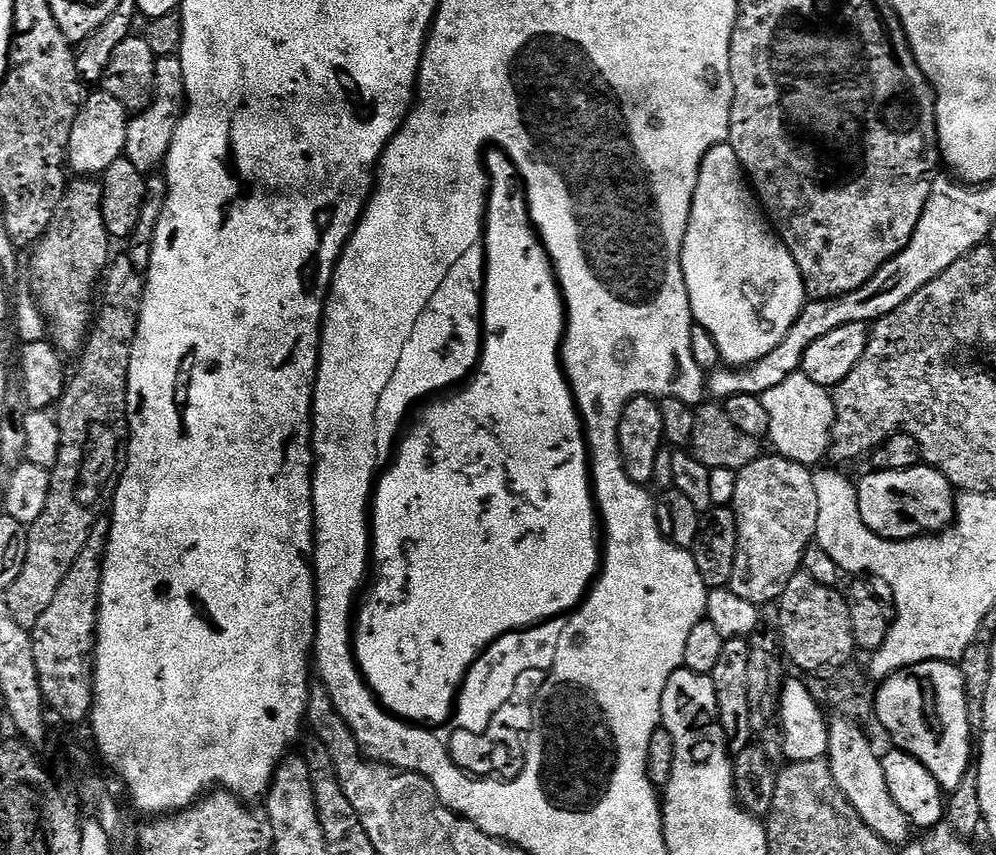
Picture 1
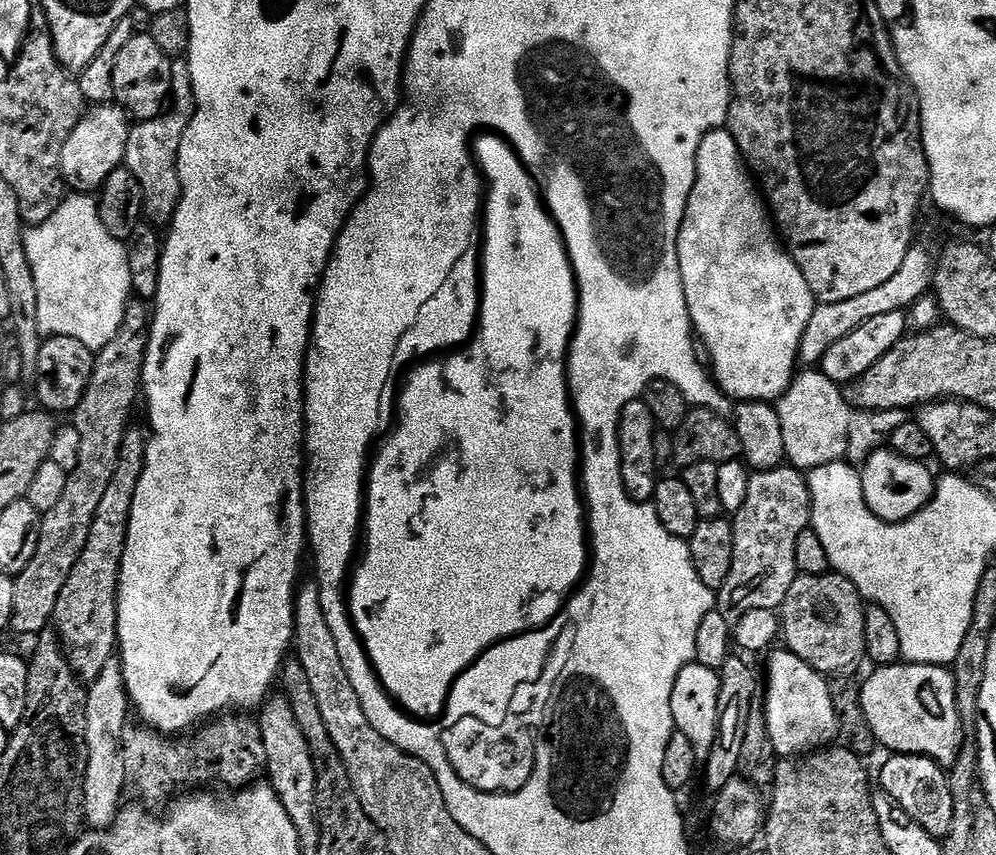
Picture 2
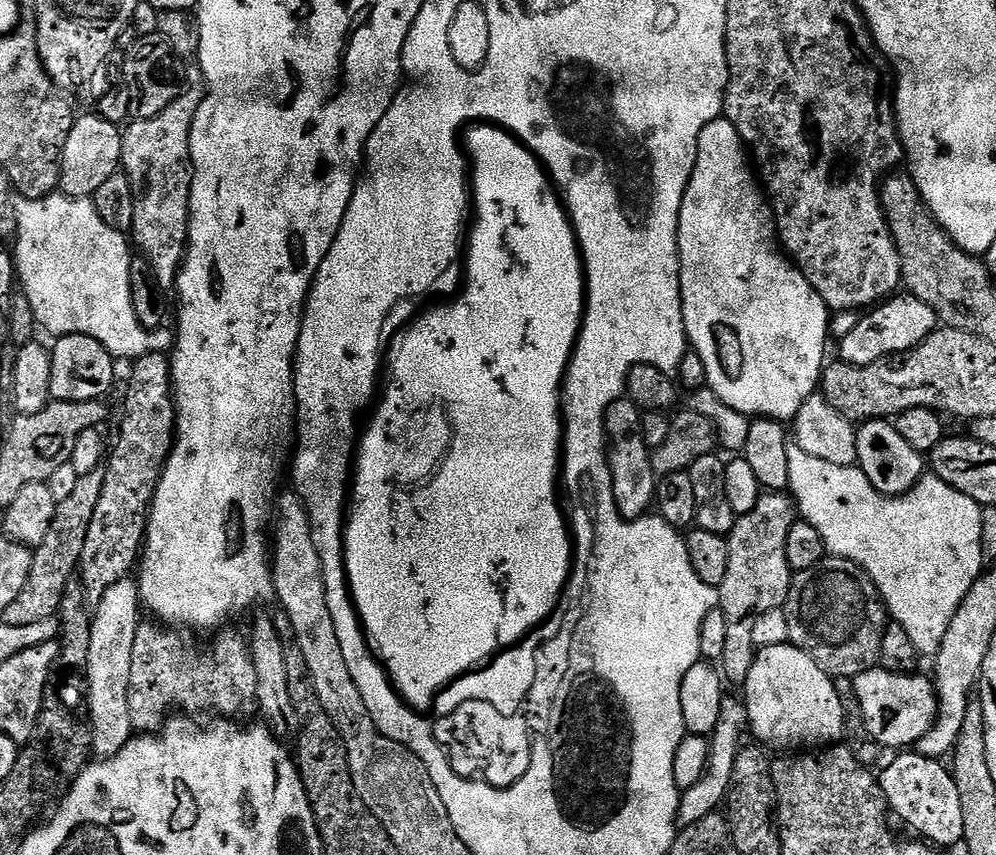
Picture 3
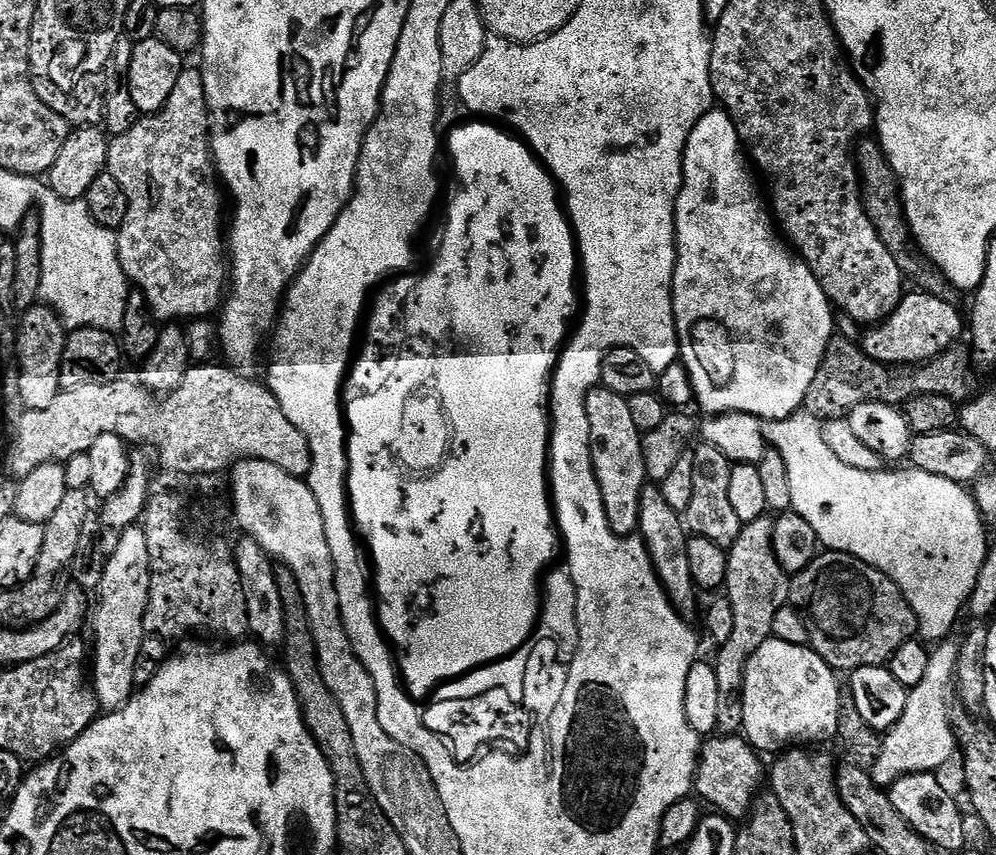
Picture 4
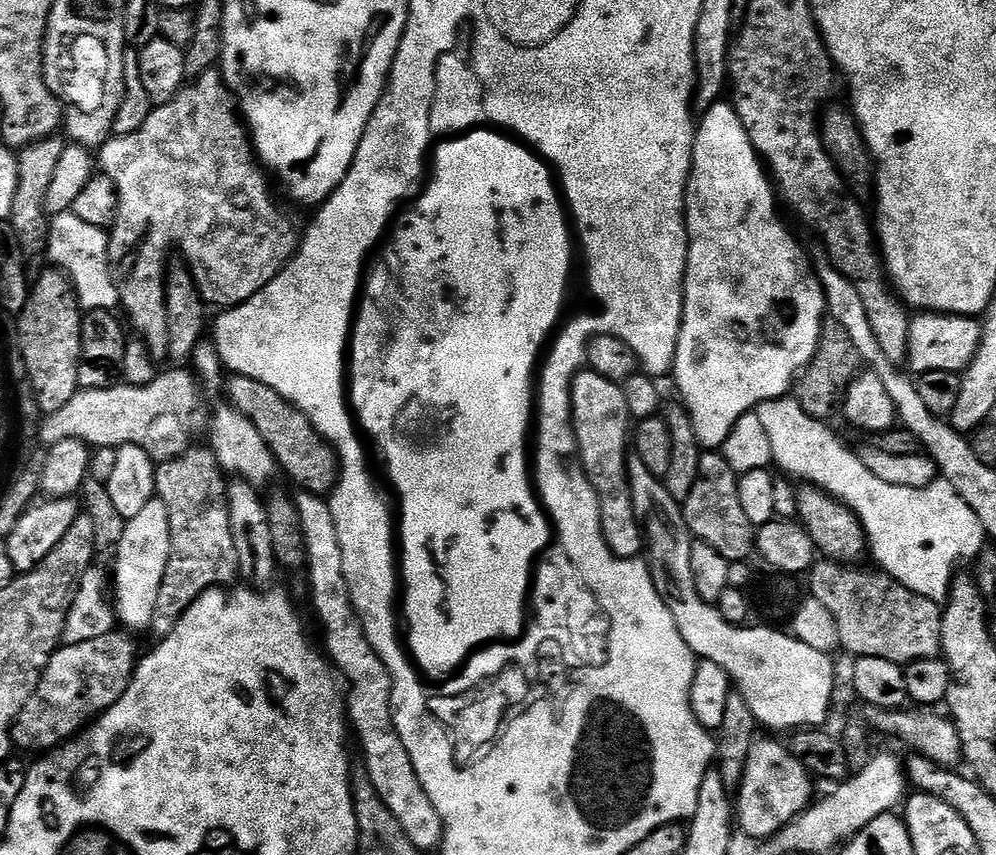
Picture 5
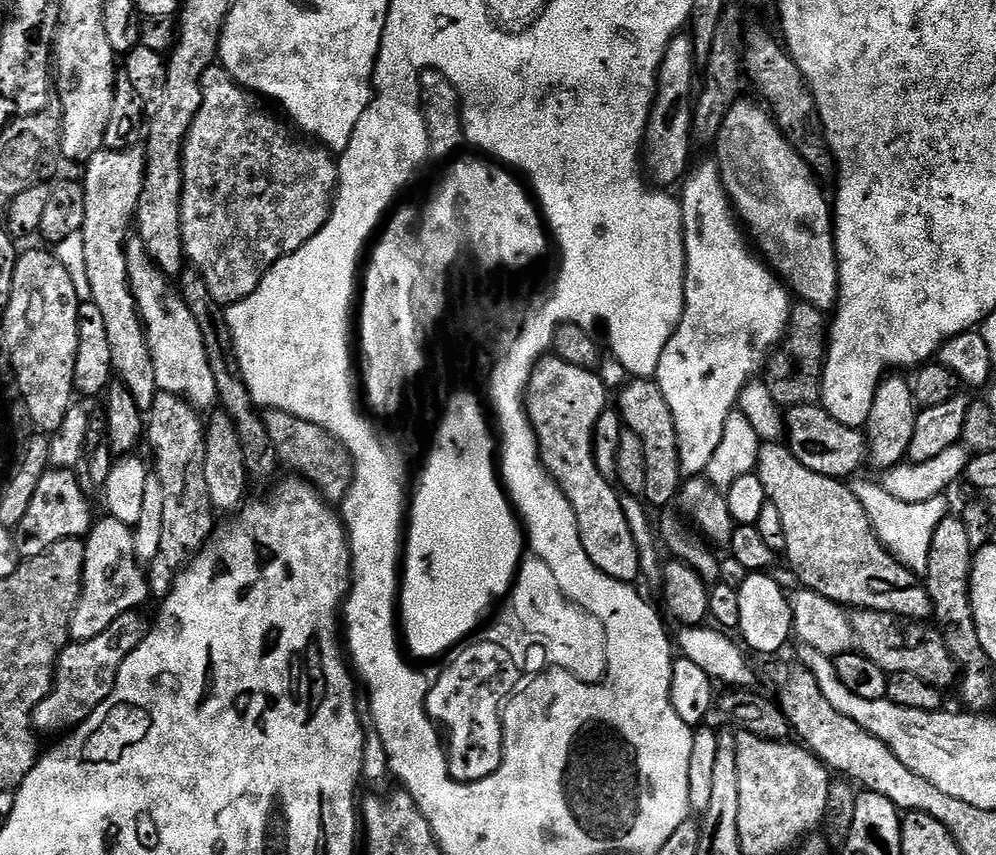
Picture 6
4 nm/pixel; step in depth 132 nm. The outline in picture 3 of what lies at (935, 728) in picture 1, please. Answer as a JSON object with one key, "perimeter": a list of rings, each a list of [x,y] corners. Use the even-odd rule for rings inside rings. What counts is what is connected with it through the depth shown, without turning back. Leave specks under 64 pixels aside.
{"perimeter":[[[877,666],[854,677],[856,693],[854,699],[859,705],[862,728],[869,732],[884,748],[908,750],[916,746],[920,739],[936,723],[938,697],[933,681],[921,674],[899,676],[885,672]]]}

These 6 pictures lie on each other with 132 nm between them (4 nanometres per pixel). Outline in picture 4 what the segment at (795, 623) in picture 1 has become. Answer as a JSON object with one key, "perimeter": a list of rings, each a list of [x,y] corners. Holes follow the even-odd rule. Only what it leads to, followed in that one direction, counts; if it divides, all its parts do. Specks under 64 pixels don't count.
{"perimeter":[[[831,550],[825,551],[823,554],[818,554],[814,558],[814,562],[810,562],[810,566],[806,566],[806,570],[795,573],[791,577],[792,594],[790,597],[791,607],[797,608],[800,615],[804,617],[806,626],[808,627],[808,644],[811,651],[819,657],[829,669],[839,670],[844,674],[851,674],[858,668],[874,668],[877,666],[887,665],[888,660],[893,656],[905,642],[913,639],[917,635],[918,629],[916,626],[916,615],[910,606],[910,602],[906,602],[906,598],[902,594],[902,590],[898,590],[898,586],[892,581],[889,576],[879,572],[874,566],[870,566],[866,562],[862,562],[858,558],[854,558],[845,552],[834,552]]]}

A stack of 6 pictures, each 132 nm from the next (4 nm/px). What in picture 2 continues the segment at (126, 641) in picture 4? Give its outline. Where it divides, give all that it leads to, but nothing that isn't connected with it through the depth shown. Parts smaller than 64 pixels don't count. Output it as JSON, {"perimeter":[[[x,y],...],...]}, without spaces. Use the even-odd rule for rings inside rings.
{"perimeter":[[[111,662],[104,667],[102,674],[93,684],[87,685],[84,702],[84,737],[88,747],[86,778],[84,779],[84,819],[93,829],[107,830],[122,806],[120,799],[128,784],[124,769],[124,750],[122,741],[124,729],[129,727],[128,712],[130,701],[124,689],[124,675],[119,663]]]}

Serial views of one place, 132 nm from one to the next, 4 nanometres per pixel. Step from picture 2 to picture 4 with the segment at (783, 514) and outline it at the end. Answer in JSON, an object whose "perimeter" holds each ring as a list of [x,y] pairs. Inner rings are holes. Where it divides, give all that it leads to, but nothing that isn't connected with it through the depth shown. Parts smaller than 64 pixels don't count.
{"perimeter":[[[765,514],[757,520],[743,525],[732,547],[727,549],[726,598],[734,610],[734,634],[730,642],[719,645],[720,652],[714,659],[716,677],[718,678],[718,722],[716,732],[720,736],[738,736],[744,731],[744,671],[748,668],[750,658],[767,640],[773,639],[772,627],[778,610],[789,607],[792,594],[792,581],[789,573],[778,566],[774,558],[772,541],[773,517]]]}

